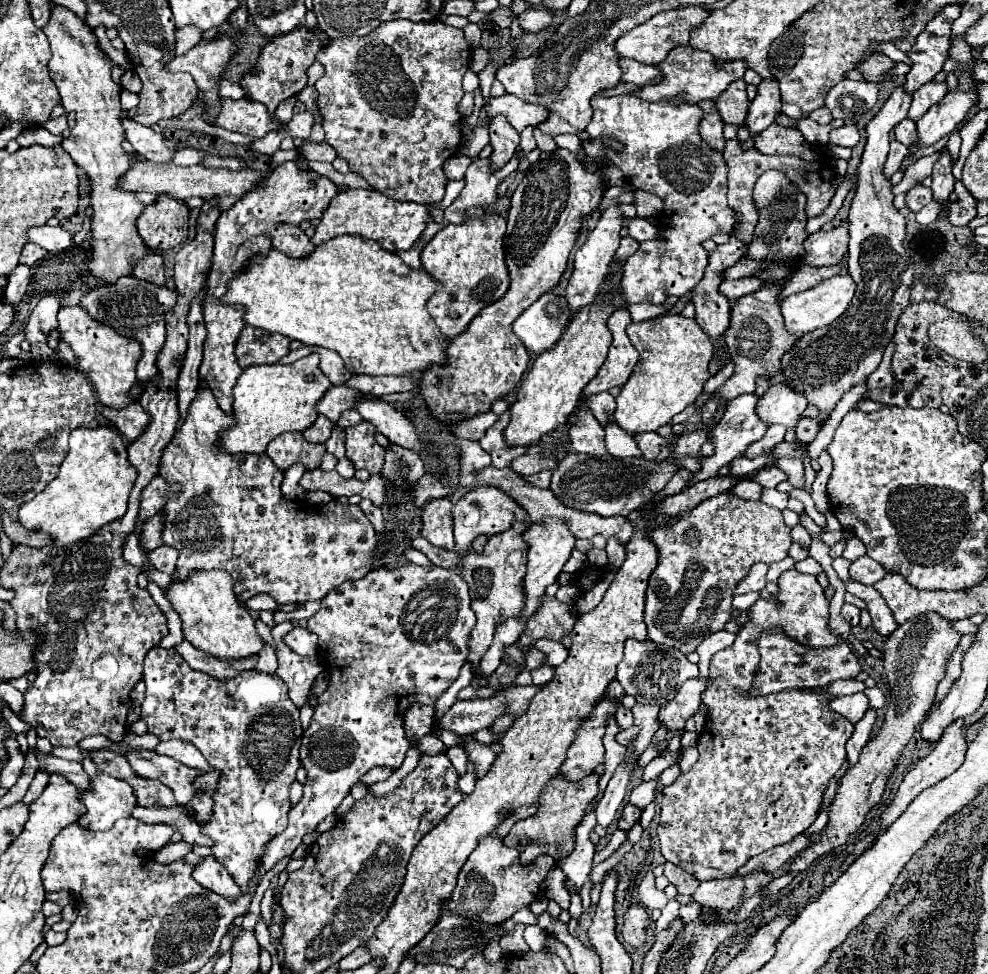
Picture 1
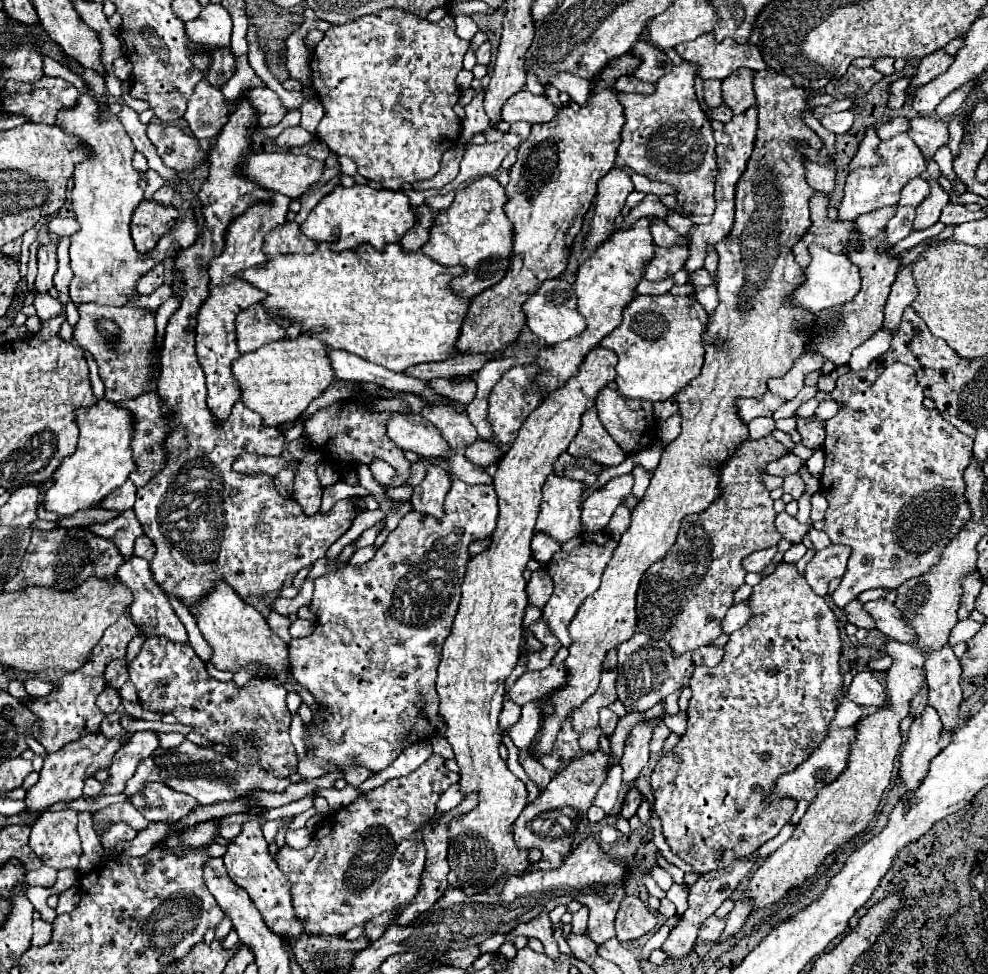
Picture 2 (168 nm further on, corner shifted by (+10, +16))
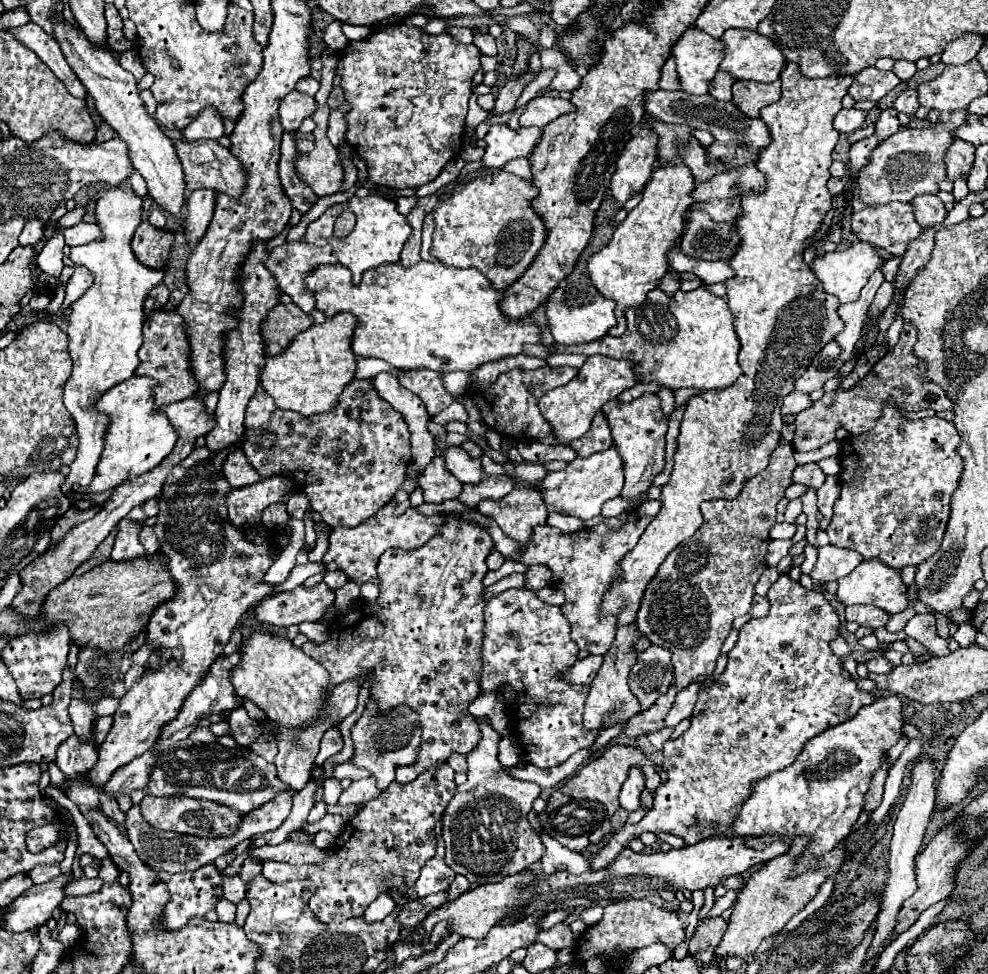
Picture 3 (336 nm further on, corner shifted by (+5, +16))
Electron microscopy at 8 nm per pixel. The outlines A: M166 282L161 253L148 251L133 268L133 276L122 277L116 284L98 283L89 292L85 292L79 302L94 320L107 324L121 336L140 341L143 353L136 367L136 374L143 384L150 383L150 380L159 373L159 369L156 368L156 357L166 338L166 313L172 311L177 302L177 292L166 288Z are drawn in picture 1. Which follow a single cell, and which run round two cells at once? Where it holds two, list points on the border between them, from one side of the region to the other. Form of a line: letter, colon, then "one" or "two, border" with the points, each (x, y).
A: two, border (133, 276), (149, 282), (164, 287)

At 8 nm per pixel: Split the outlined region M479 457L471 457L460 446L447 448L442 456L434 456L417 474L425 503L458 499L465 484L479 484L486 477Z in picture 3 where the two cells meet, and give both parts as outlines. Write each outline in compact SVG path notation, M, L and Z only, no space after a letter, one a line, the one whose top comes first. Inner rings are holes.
M460 446L447 448L443 457L448 470L461 485L479 484L486 477L479 457L471 457Z
M443 455L434 456L417 477L425 503L439 504L444 500L458 499L463 488L459 480L448 470Z

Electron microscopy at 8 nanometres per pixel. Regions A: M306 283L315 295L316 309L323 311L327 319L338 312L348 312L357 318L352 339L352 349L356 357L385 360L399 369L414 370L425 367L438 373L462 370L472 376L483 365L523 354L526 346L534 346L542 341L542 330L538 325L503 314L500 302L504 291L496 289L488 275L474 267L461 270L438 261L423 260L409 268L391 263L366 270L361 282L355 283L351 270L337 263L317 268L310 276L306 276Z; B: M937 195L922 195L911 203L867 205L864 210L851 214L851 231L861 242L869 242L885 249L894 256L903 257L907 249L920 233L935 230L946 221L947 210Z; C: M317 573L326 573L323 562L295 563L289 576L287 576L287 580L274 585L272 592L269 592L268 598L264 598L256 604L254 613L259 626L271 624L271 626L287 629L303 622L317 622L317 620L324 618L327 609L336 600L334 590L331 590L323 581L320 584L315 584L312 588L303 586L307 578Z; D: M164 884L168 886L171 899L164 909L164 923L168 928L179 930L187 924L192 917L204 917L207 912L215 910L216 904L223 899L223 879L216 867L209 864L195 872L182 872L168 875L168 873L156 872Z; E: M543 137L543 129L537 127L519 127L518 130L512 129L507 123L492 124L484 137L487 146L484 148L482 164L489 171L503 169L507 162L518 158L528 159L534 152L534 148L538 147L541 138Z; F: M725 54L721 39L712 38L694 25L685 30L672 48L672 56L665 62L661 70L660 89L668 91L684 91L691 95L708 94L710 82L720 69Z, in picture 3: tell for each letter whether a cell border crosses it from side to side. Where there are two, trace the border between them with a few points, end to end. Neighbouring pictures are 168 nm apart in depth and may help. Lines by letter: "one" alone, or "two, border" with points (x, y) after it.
A: one
B: two, border (911, 203), (915, 220), (922, 230)
C: two, border (302, 585), (297, 585), (290, 590), (280, 591), (268, 597)
D: one
E: one
F: two, border (672, 54), (677, 72), (681, 89)

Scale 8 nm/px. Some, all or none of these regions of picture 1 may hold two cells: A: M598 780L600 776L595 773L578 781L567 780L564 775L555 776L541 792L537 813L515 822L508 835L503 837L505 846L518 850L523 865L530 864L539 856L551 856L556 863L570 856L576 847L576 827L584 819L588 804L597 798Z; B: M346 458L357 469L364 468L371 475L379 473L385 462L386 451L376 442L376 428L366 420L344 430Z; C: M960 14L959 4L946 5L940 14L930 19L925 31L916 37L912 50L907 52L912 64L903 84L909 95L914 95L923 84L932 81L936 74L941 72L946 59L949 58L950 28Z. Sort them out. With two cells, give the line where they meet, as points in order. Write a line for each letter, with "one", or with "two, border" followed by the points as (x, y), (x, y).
A: one
B: one
C: one

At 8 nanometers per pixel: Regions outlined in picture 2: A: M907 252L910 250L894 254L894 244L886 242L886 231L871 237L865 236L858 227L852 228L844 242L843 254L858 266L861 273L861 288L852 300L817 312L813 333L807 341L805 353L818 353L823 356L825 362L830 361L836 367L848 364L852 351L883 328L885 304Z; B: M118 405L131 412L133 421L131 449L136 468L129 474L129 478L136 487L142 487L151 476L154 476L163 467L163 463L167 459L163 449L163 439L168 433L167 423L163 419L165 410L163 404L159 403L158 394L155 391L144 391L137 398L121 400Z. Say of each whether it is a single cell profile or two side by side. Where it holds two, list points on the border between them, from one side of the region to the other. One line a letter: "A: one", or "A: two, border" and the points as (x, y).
A: one
B: one

